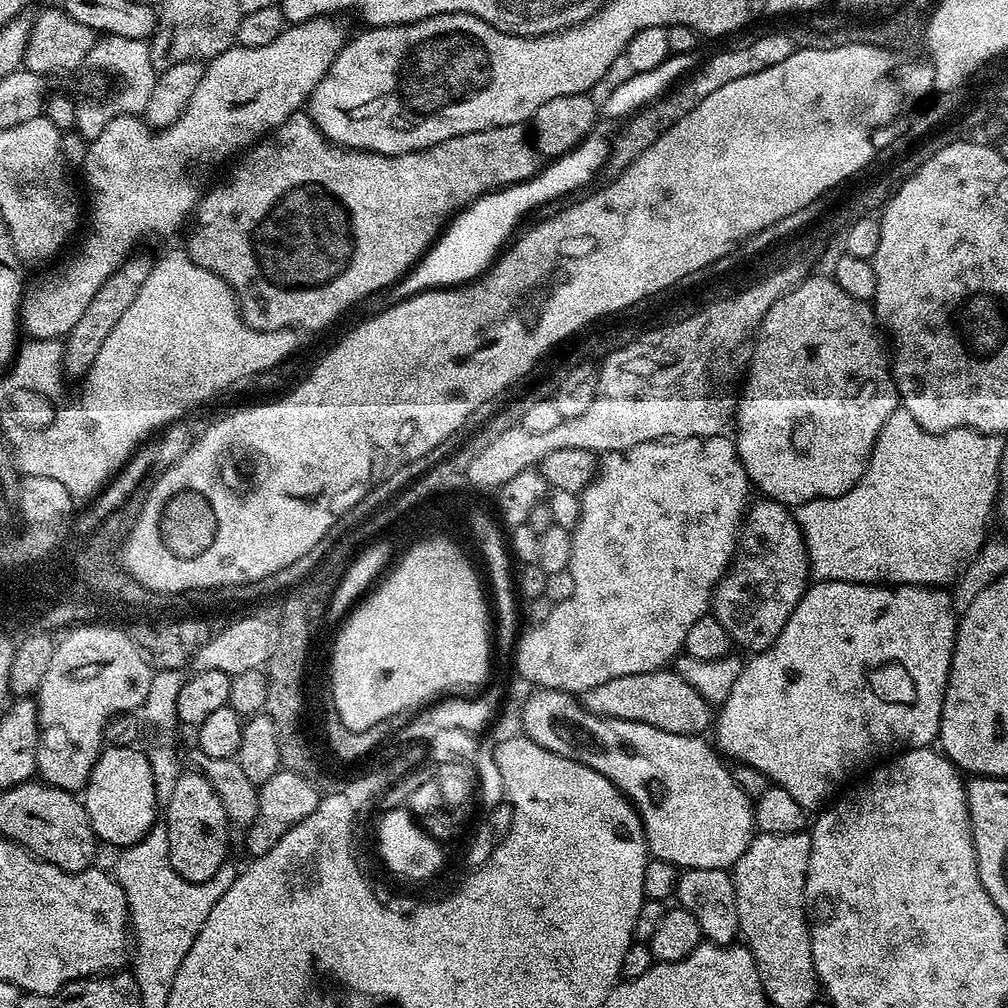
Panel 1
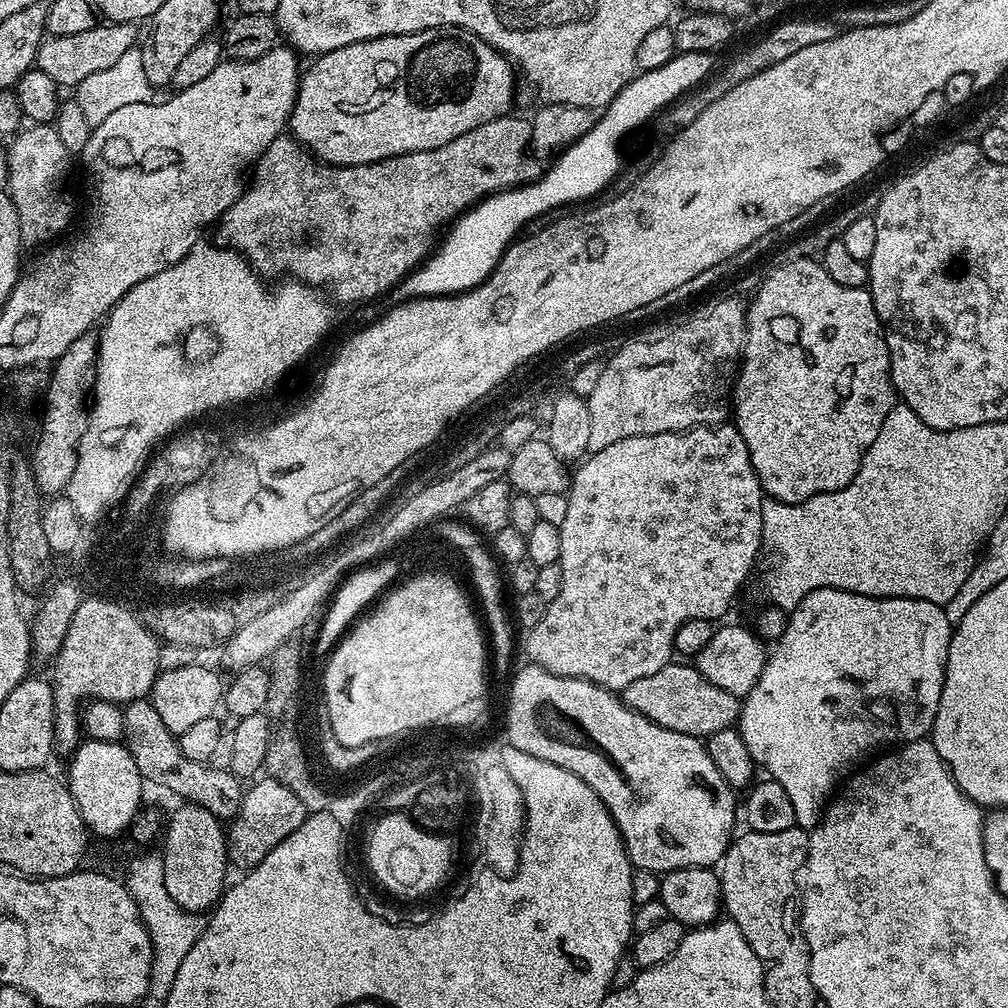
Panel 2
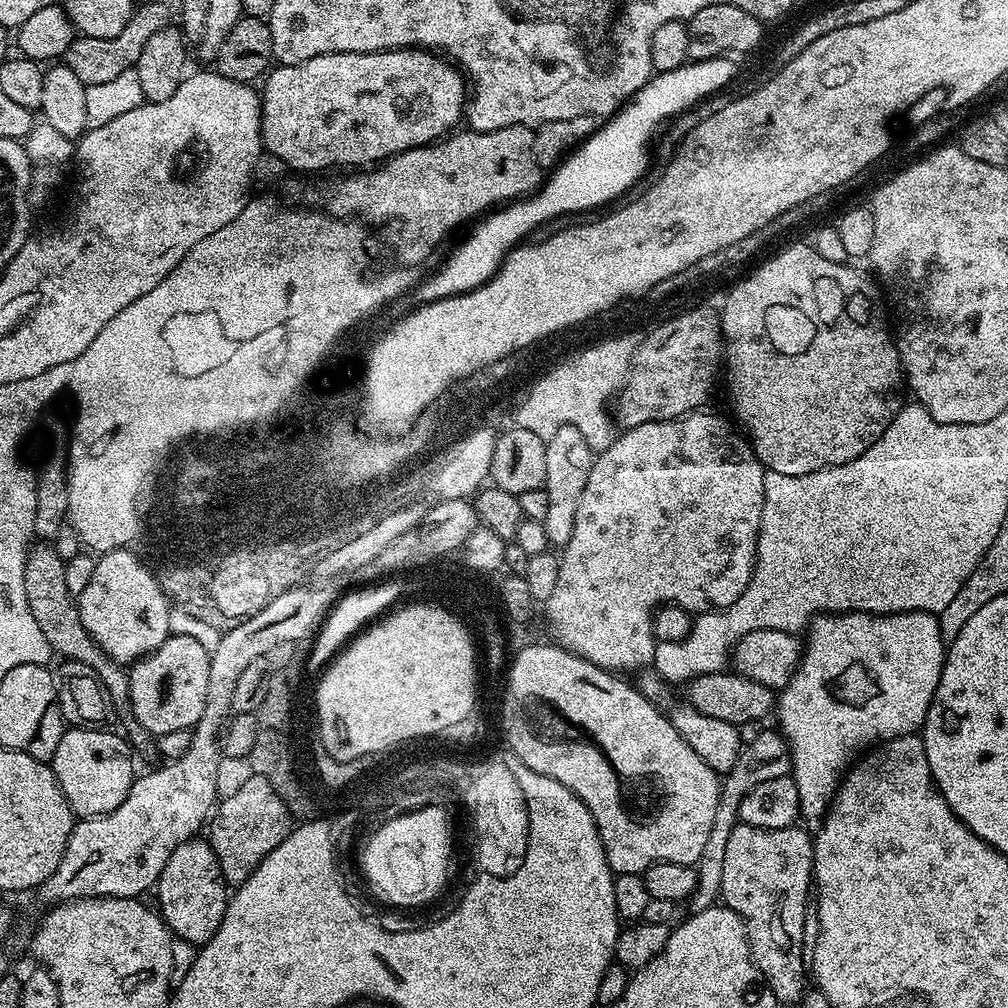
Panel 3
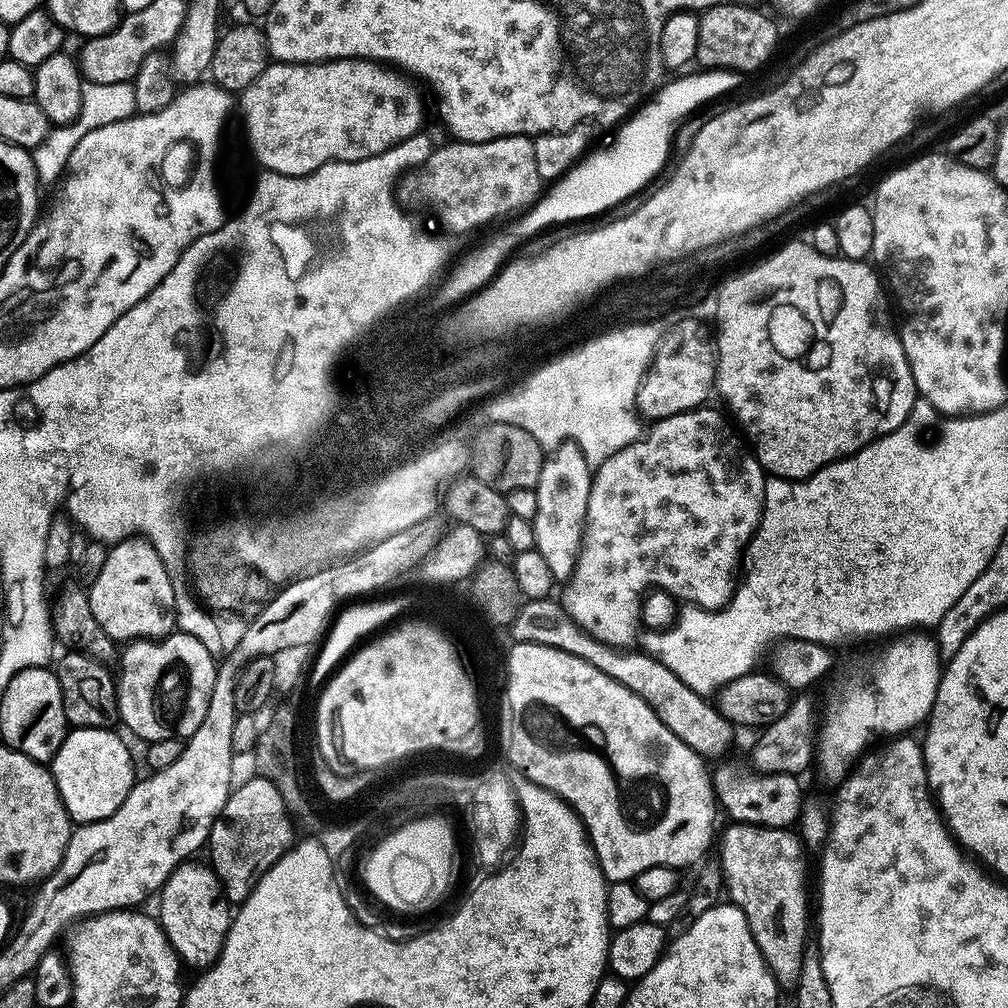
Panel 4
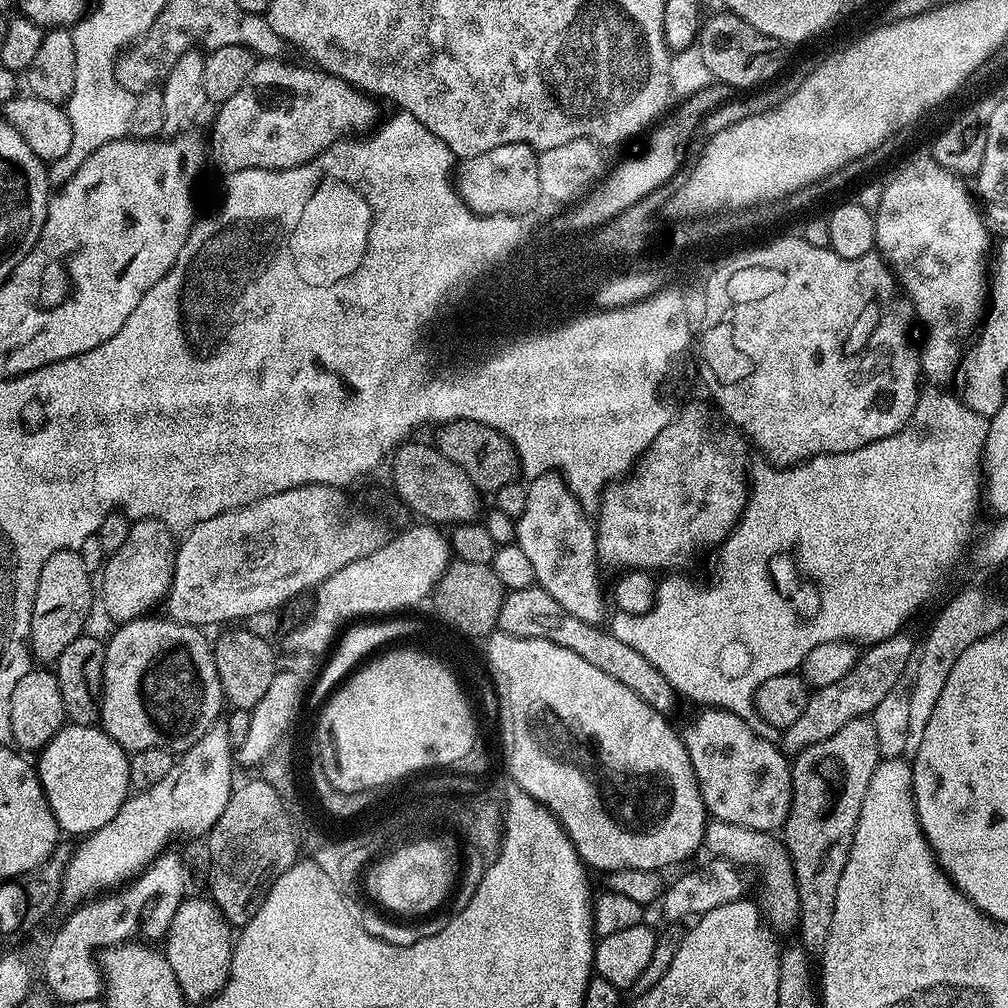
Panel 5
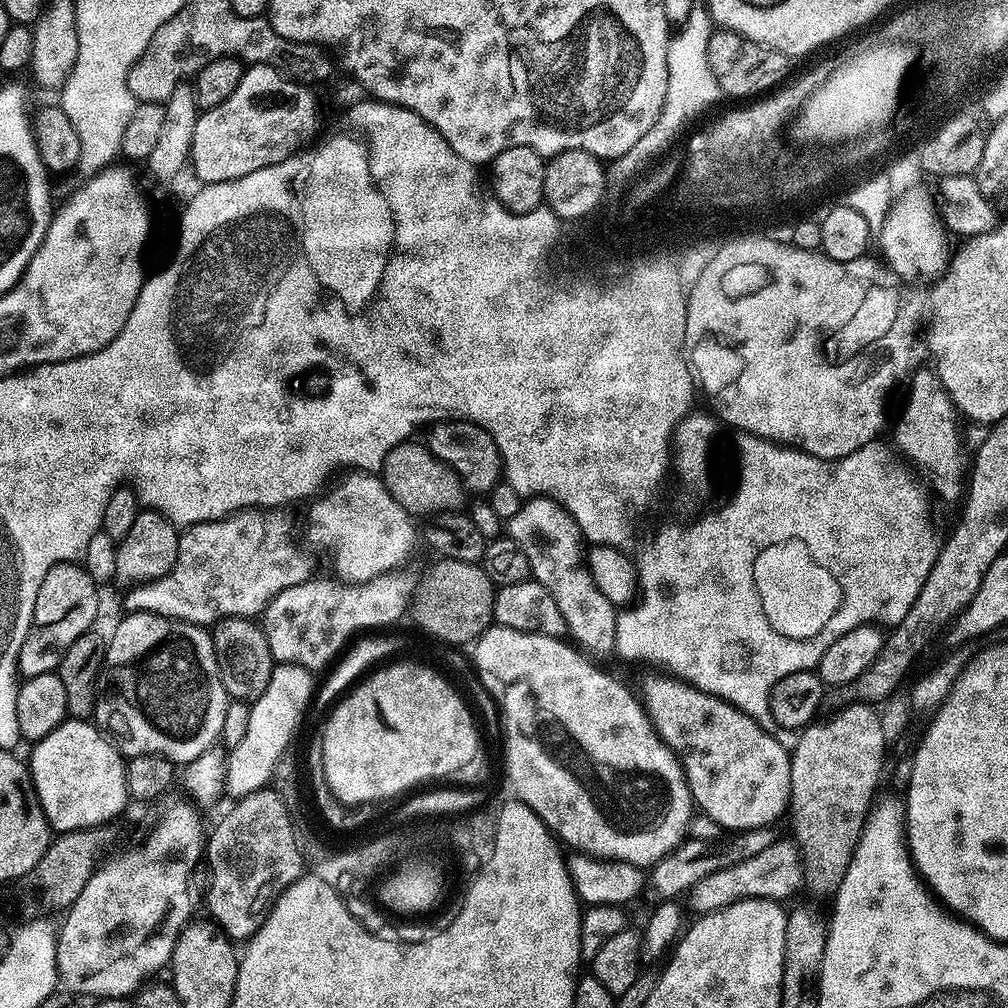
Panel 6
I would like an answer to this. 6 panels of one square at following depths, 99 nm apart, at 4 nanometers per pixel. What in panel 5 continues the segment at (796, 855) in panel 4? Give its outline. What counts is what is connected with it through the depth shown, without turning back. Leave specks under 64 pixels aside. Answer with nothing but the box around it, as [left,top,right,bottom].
[704,819,800,934]

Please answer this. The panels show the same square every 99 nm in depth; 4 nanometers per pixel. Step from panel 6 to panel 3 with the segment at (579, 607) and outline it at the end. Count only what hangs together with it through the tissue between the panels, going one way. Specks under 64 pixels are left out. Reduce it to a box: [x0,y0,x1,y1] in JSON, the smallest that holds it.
[543,426,594,546]

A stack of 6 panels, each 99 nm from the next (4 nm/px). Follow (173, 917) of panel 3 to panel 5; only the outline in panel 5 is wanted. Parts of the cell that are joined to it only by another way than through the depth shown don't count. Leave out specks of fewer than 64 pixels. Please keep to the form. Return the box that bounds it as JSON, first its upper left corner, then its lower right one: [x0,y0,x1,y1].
[162,898,233,1006]

